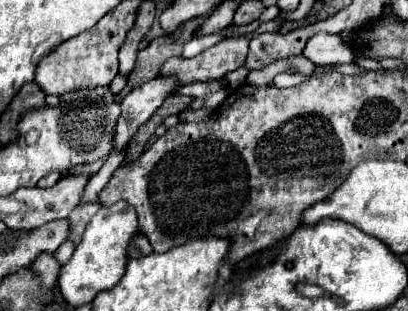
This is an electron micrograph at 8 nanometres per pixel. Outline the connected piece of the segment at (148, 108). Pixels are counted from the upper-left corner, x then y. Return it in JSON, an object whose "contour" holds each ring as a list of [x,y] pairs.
{"contour":[[[157,77],[139,85],[121,101],[121,115],[115,125],[113,147],[109,155],[119,153],[127,147],[129,139],[137,133],[137,129],[161,107],[165,97],[169,97],[175,87],[175,81],[163,81],[161,77]]]}

